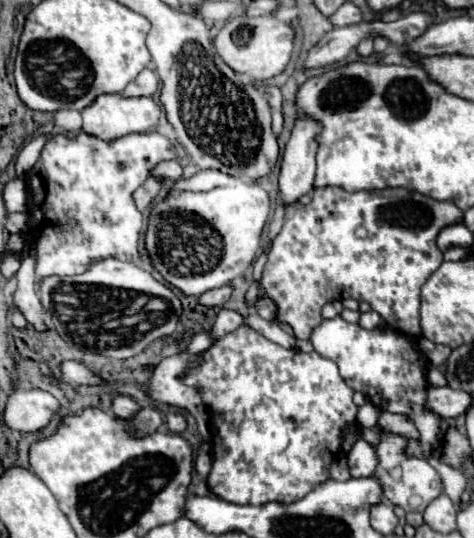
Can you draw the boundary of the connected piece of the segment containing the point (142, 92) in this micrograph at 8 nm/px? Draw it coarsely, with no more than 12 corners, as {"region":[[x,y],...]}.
{"region":[[147,68],[121,96],[153,96],[157,74]]}

